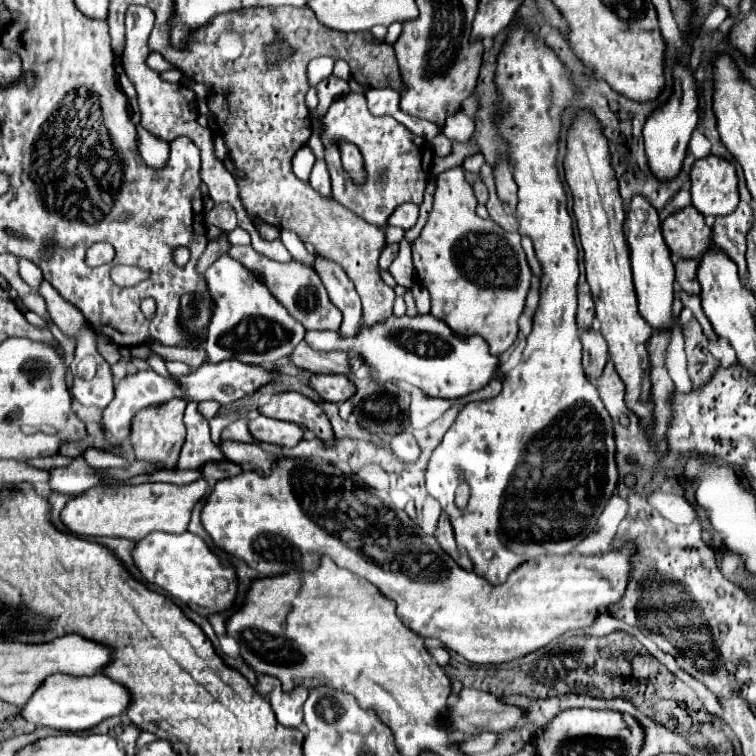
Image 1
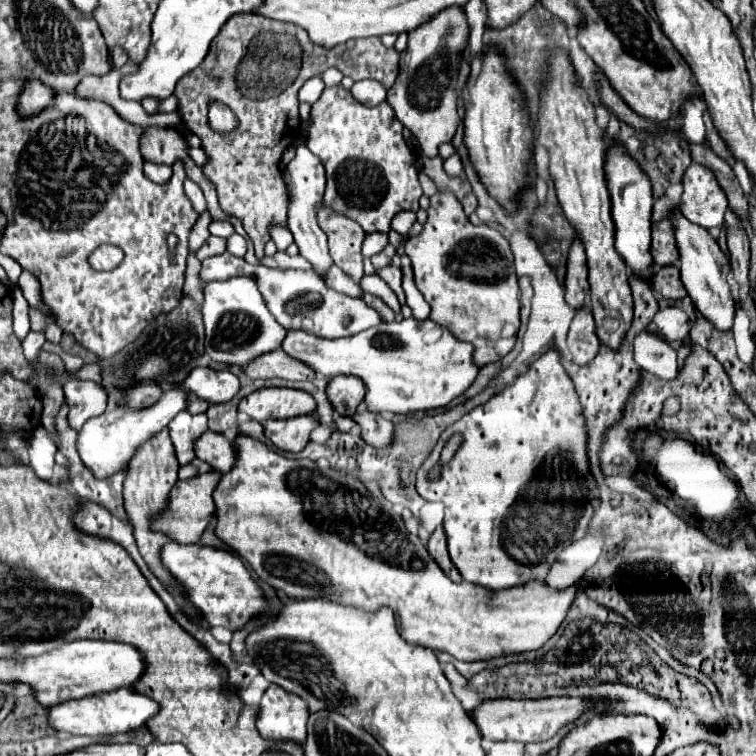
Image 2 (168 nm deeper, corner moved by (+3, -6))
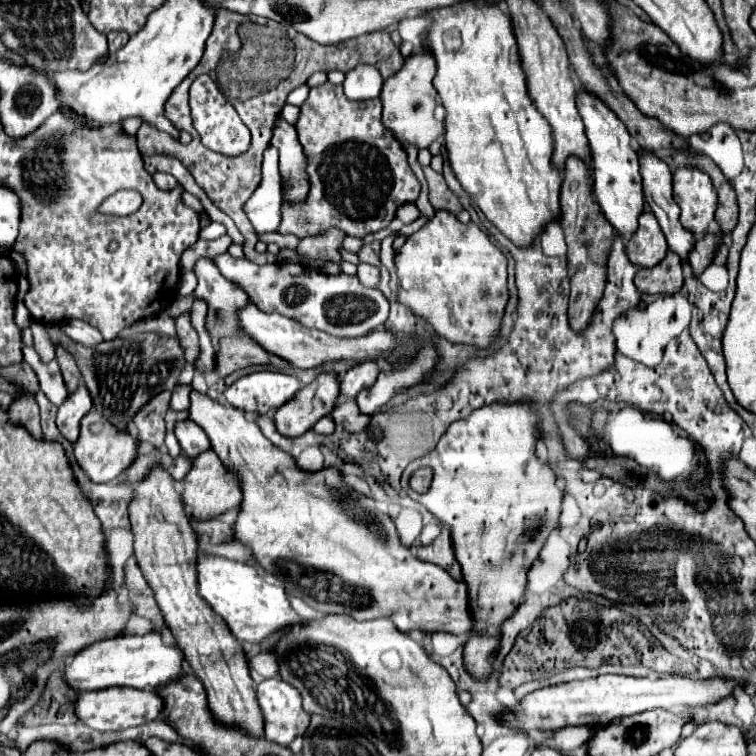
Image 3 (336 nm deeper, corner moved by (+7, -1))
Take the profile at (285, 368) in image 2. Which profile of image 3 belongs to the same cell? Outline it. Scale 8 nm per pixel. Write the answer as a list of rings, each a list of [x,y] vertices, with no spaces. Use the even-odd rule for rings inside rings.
[[[222,337],[218,343],[220,349],[214,367],[214,373],[218,377],[226,377],[232,371],[250,365],[268,365],[270,353],[248,337]]]

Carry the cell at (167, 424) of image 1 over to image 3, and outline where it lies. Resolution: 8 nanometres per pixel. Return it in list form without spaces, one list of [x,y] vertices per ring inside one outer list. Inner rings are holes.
[[[154,469],[136,487],[136,499],[130,503],[130,521],[138,567],[154,591],[154,599],[176,637],[176,645],[184,651],[188,665],[206,689],[210,713],[218,723],[238,727],[250,737],[262,737],[262,711],[258,709],[256,691],[252,687],[248,657],[242,643],[230,633],[226,621],[198,597],[198,573],[194,569],[198,561],[196,533],[188,523],[174,481],[164,469]]]

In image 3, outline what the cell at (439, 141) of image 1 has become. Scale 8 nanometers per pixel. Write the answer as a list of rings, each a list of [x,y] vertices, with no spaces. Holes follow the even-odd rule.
[[[448,211],[436,215],[394,255],[398,275],[398,301],[422,315],[438,335],[454,343],[488,347],[508,301],[506,257],[474,223],[460,223]]]

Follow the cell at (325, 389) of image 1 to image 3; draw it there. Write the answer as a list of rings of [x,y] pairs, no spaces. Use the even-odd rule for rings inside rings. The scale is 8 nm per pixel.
[[[364,361],[364,363],[352,367],[340,379],[340,393],[342,395],[348,395],[348,397],[356,397],[362,389],[374,385],[378,373],[380,373],[380,367],[374,361]]]

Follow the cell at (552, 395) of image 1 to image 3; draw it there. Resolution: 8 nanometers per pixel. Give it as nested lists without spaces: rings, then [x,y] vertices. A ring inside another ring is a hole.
[[[488,405],[474,411],[470,417],[450,425],[446,435],[436,445],[434,453],[414,461],[414,469],[430,467],[434,471],[432,487],[426,495],[420,495],[408,487],[408,479],[414,469],[404,469],[402,489],[418,503],[422,503],[438,521],[446,523],[452,531],[456,559],[462,567],[464,581],[468,583],[470,613],[474,615],[474,629],[464,645],[464,669],[466,673],[486,683],[494,673],[496,651],[500,649],[502,623],[512,617],[520,605],[526,587],[526,569],[538,557],[550,531],[558,527],[560,507],[554,507],[554,481],[556,475],[546,463],[538,463],[536,451],[536,417],[526,405]]]

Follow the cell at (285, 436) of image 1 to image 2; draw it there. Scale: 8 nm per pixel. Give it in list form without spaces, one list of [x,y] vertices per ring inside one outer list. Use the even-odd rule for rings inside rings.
[[[296,416],[290,420],[266,420],[264,436],[282,452],[300,452],[308,444],[310,432],[318,426],[312,416]]]

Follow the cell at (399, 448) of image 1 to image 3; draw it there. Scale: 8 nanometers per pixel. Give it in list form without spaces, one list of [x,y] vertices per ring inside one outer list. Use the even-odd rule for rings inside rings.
[[[346,401],[340,403],[334,411],[332,411],[332,419],[336,425],[344,427],[344,431],[348,433],[356,433],[362,431],[368,423],[370,423],[370,415],[364,415],[358,411],[358,405],[354,401]]]

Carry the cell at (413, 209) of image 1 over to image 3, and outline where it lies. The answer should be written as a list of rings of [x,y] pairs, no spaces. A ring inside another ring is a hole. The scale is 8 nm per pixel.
[[[406,203],[406,205],[402,205],[402,207],[398,209],[396,217],[398,217],[400,221],[404,221],[404,223],[412,223],[412,221],[416,221],[416,219],[420,217],[420,211],[418,211],[418,207],[416,207],[414,203]]]

